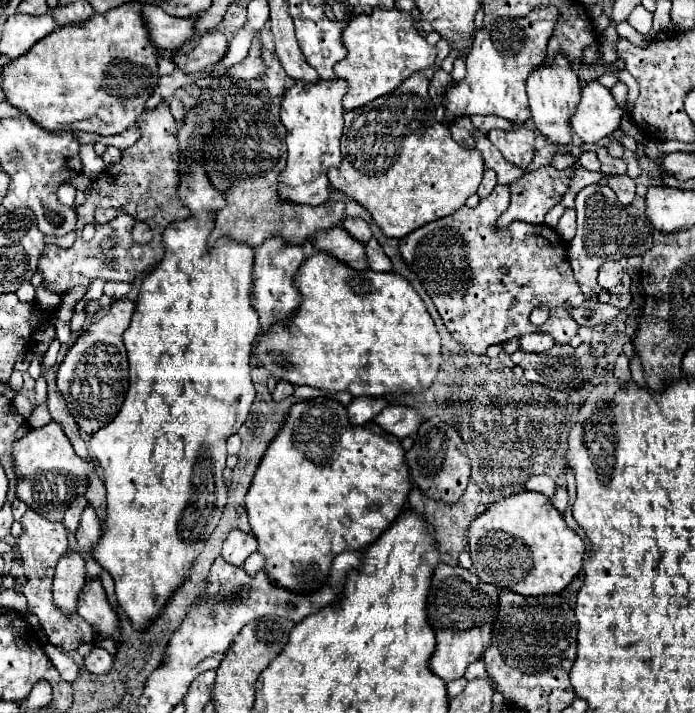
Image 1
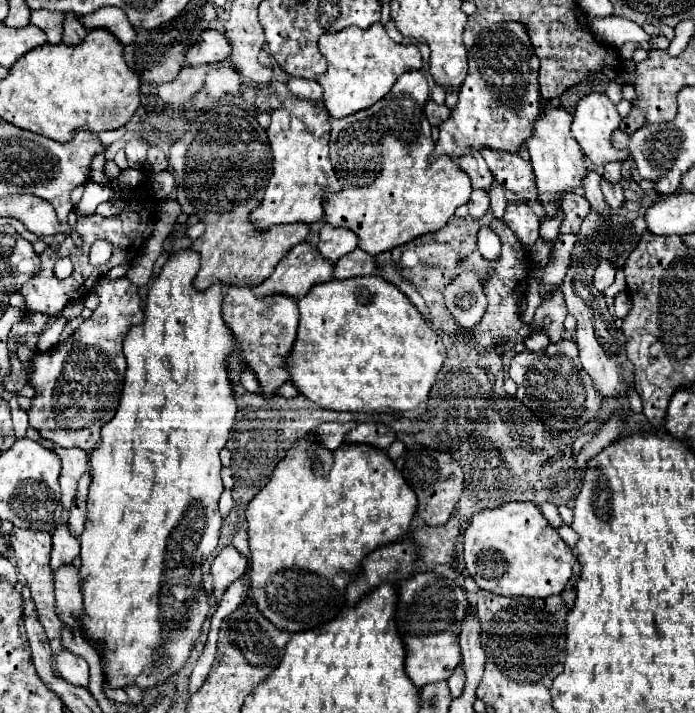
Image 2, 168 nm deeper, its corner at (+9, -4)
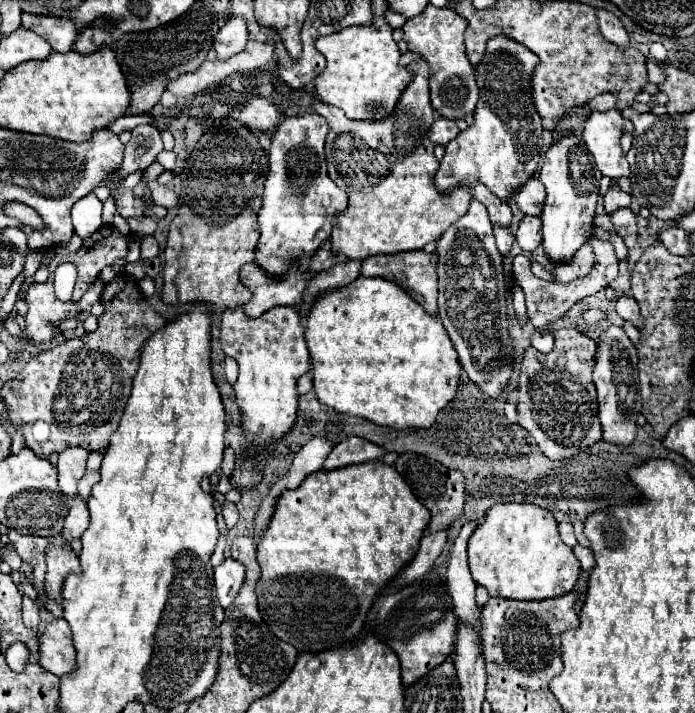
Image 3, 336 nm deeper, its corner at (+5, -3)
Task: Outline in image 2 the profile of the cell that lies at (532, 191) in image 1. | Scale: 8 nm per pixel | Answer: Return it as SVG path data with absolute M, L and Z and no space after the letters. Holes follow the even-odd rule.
M510 203L506 207L504 223L514 231L518 241L522 241L522 245L526 245L526 247L532 247L536 243L536 239L540 237L538 235L540 219L536 217L536 213L530 211L530 207L526 203Z

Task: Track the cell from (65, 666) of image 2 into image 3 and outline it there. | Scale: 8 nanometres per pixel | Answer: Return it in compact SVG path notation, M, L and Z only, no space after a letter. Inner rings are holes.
M52 620L38 636L40 640L40 664L56 676L70 676L76 670L76 648L72 644L72 632L66 620Z

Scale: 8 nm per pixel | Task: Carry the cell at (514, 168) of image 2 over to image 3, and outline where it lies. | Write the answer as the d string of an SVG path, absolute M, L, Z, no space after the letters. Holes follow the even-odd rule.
M532 176L528 178L516 192L510 194L510 202L514 202L524 214L542 214L542 204L544 204L544 184Z

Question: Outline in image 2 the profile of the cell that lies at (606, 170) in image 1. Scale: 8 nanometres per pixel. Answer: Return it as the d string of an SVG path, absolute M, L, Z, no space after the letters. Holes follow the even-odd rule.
M602 179L602 191L604 191L606 203L608 203L612 209L618 209L618 207L624 205L624 191L622 191L622 185L620 185L620 183L612 185L612 183L608 183L608 181Z

